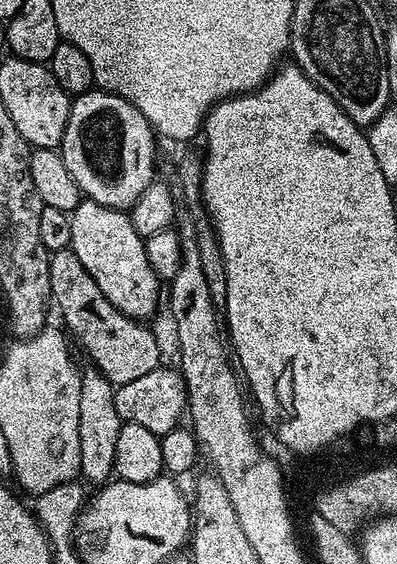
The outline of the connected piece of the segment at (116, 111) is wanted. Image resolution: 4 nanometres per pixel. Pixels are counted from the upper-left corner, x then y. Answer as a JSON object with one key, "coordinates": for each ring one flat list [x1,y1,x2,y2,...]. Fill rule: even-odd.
{"coordinates":[[93,90,71,101,58,151,87,199,107,208,128,210,157,175,155,139,152,125,133,104]]}

